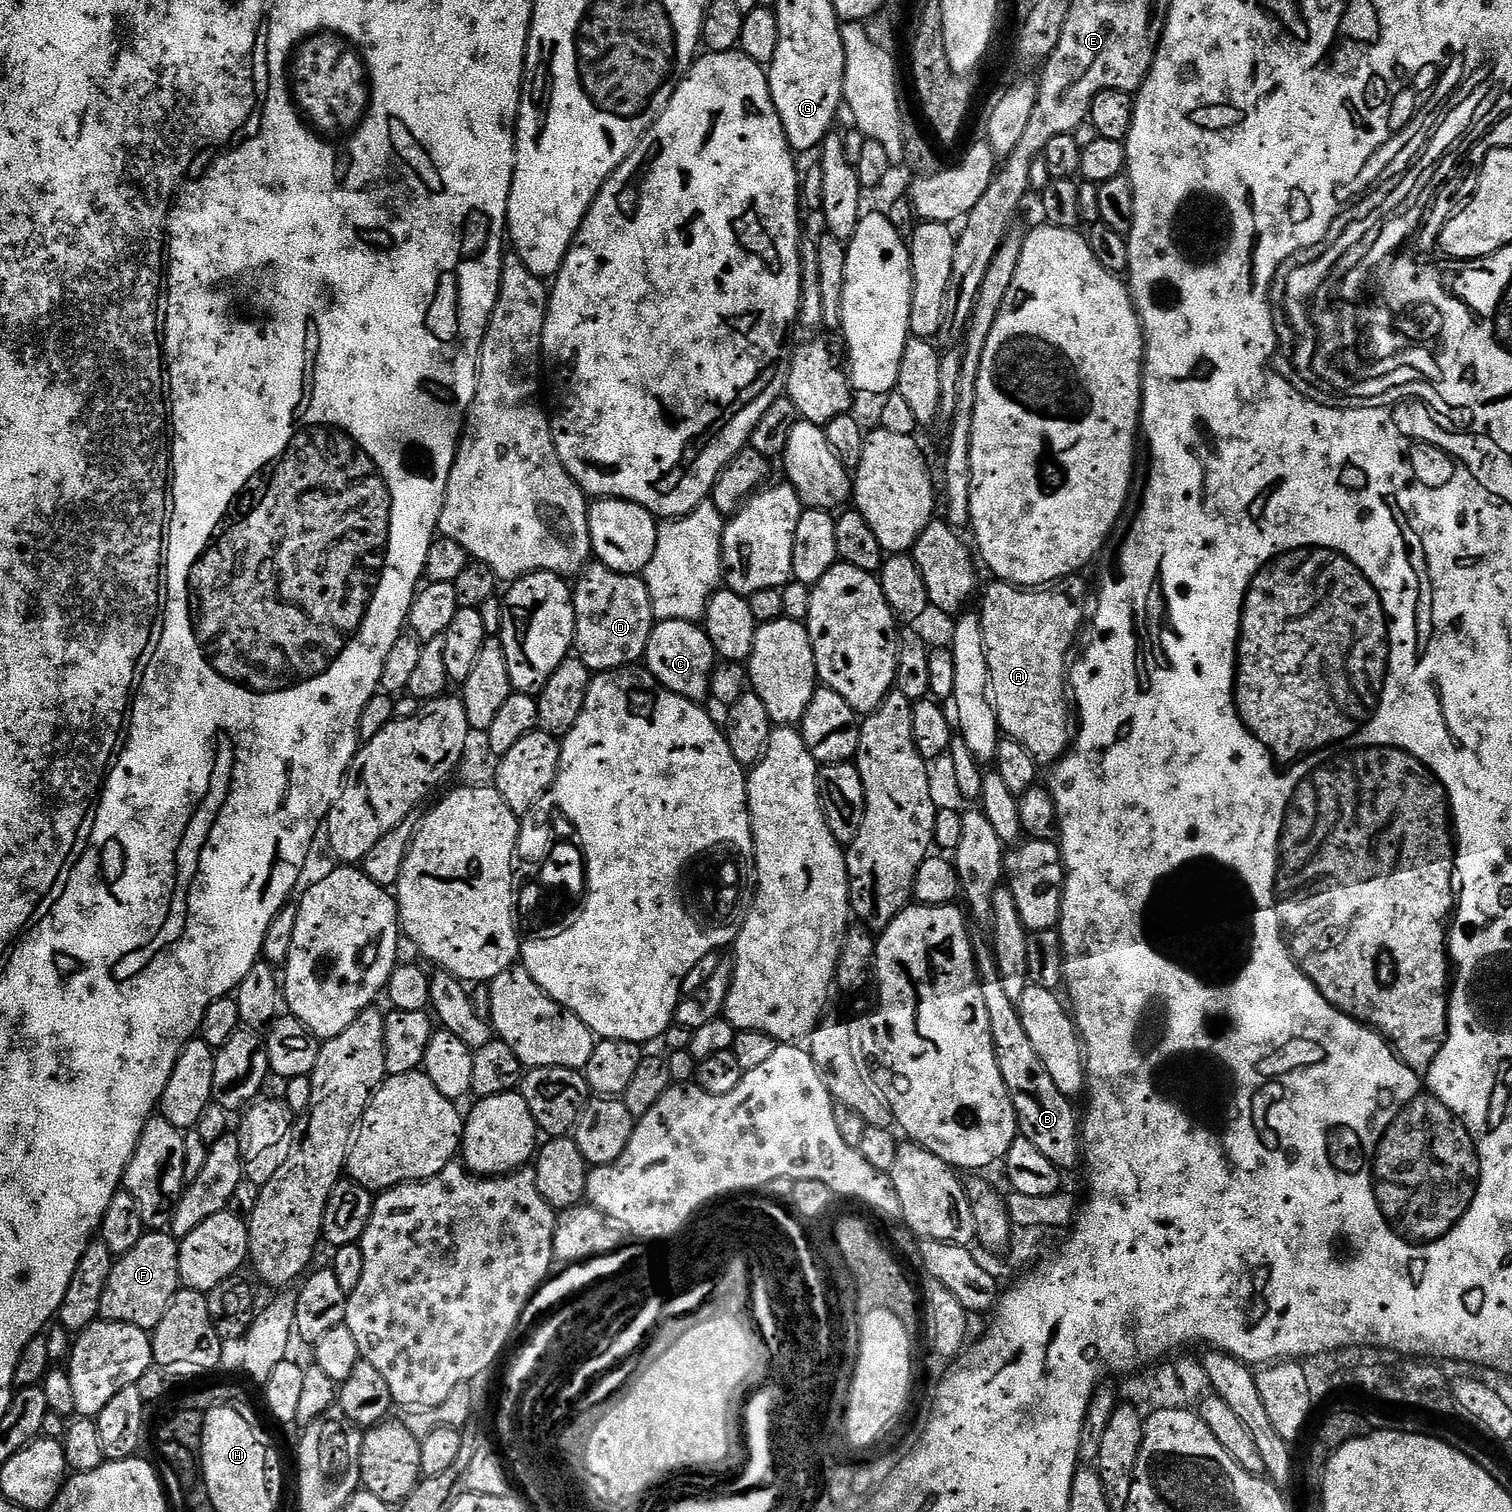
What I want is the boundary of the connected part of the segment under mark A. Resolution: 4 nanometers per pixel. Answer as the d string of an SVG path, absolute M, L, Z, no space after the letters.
M1068 582L1063 585L1064 592L1052 592L1056 590L1025 590L1015 586L996 586L1000 588L988 588L984 592L984 609L980 612L980 628L984 631L984 644L982 651L986 654L988 663L988 682L990 685L990 695L992 703L996 705L996 720L1000 723L1000 731L1009 740L1021 744L1022 747L1036 759L1037 765L1052 766L1057 763L1069 751L1070 745L1074 740L1074 724L1068 721L1068 704L1070 708L1070 659L1068 651L1072 648L1072 643L1076 640L1076 635L1080 632L1080 627L1085 627L1084 608L1072 596L1080 596L1084 588L1080 584Z

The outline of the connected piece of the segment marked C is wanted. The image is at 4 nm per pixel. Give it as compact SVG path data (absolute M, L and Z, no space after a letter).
M662 620L653 627L646 642L643 663L646 671L666 690L687 700L704 702L710 696L712 671L716 669L718 657L707 632L699 623L690 620Z

